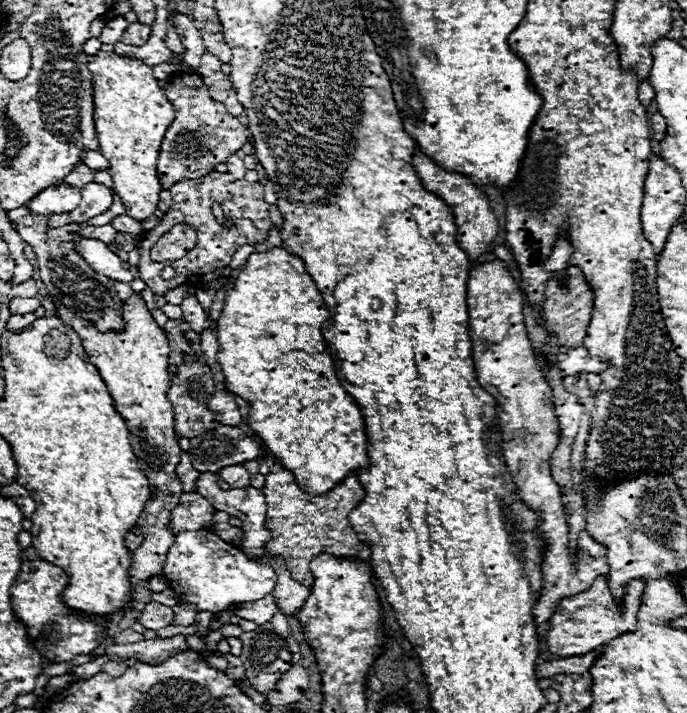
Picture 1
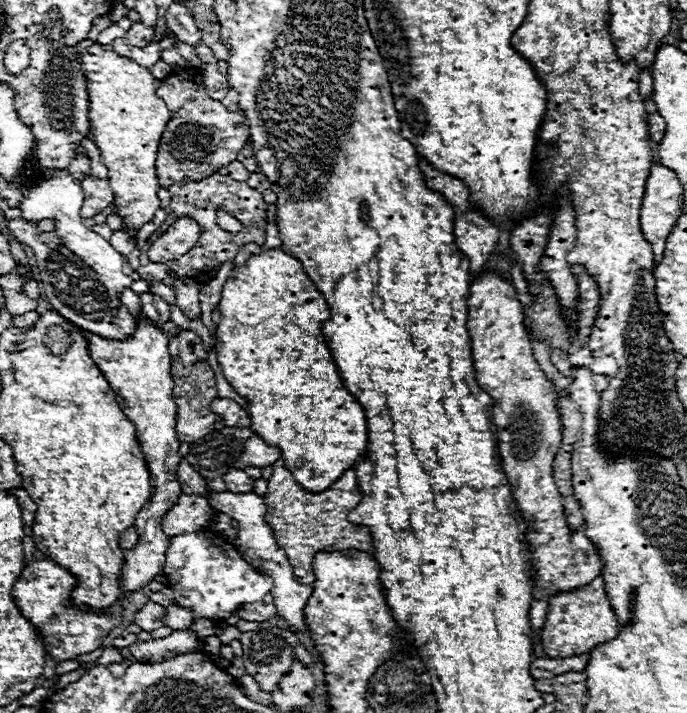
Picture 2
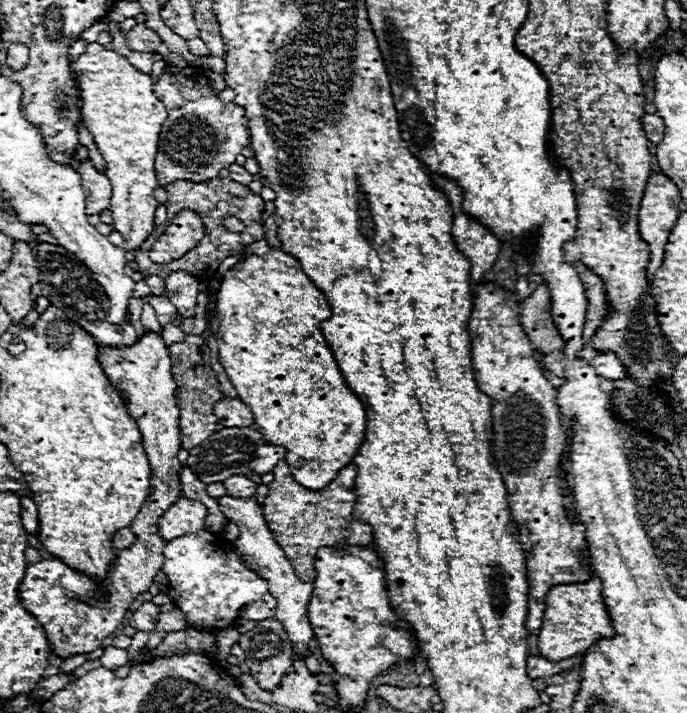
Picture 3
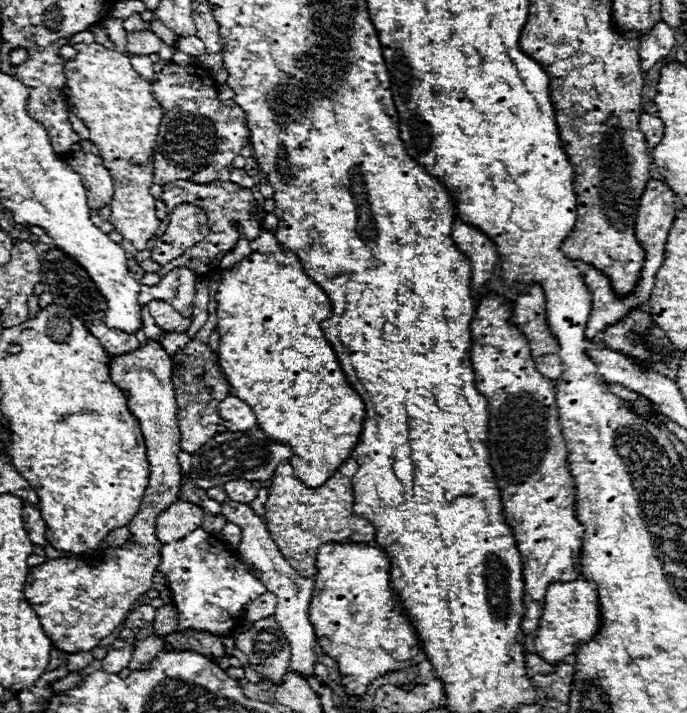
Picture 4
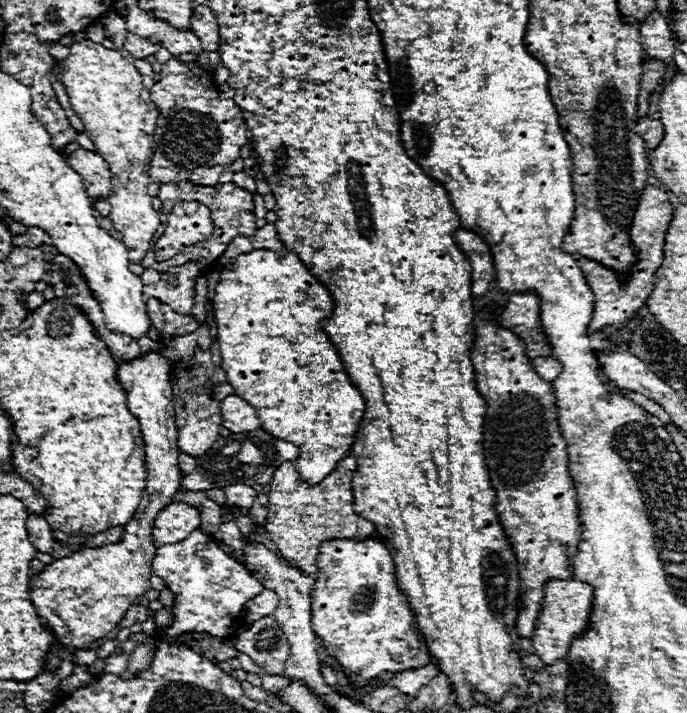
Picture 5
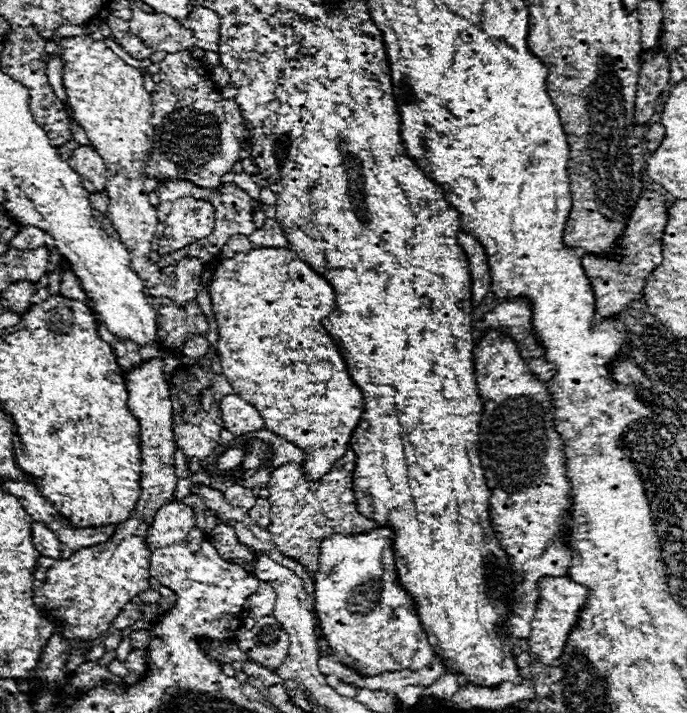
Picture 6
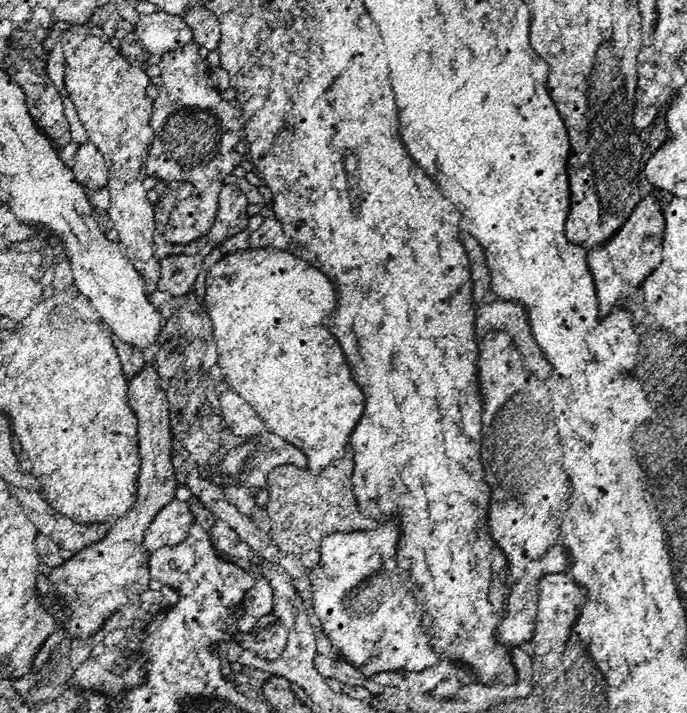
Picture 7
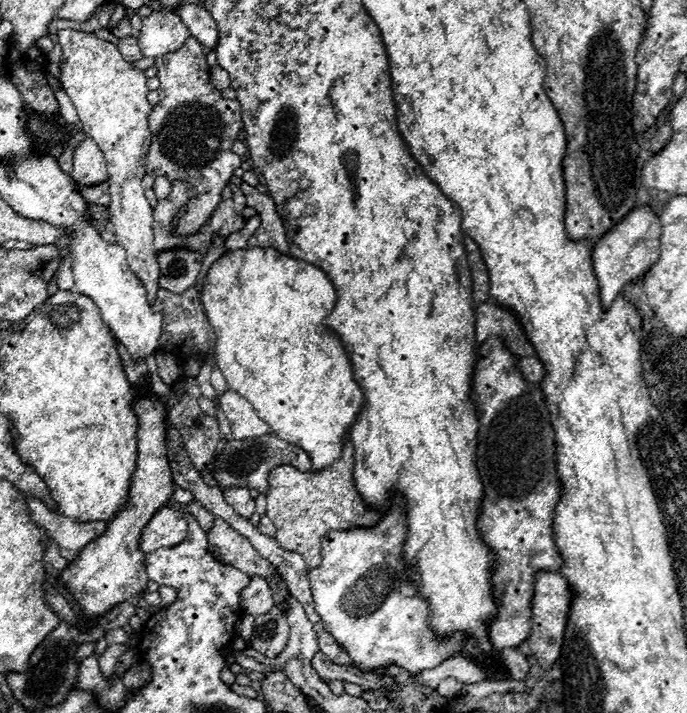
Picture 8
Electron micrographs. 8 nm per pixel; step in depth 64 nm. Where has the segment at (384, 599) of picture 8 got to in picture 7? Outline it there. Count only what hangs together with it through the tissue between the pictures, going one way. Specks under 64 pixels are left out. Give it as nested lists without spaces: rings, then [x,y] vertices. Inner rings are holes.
[[[396,520],[374,530],[352,534],[328,534],[322,542],[320,566],[310,572],[316,614],[336,654],[352,662],[360,672],[380,670],[424,670],[440,660],[422,624],[422,606],[412,590],[400,580],[396,564],[398,526]]]

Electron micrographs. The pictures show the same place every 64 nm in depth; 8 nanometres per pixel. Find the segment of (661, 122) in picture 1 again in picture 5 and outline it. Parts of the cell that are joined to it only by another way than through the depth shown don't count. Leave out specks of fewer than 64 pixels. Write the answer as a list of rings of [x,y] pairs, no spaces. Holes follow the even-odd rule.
[[[646,116],[646,118],[640,118],[640,120],[638,120],[636,132],[640,132],[640,136],[644,138],[646,146],[648,146],[650,150],[654,150],[654,148],[660,144],[662,136],[664,136],[664,126],[662,126],[660,120],[652,120],[652,118]]]

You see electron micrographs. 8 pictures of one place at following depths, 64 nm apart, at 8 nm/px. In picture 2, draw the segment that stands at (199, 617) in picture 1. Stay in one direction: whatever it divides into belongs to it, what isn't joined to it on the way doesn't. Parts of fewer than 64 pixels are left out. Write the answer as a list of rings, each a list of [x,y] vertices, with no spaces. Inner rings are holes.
[[[198,618],[195,619],[190,629],[195,631],[200,637],[208,637],[212,635],[218,635],[217,631],[215,630],[214,623],[206,618]]]

